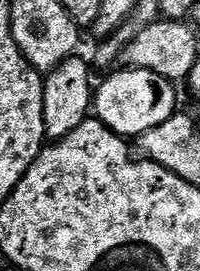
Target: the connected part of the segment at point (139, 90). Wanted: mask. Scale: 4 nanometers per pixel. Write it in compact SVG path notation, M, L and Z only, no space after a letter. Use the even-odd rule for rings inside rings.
M120 67L104 82L99 82L94 93L94 113L108 129L113 129L119 137L133 139L143 138L151 133L158 123L166 123L177 112L176 89L173 82L155 74L153 70Z

